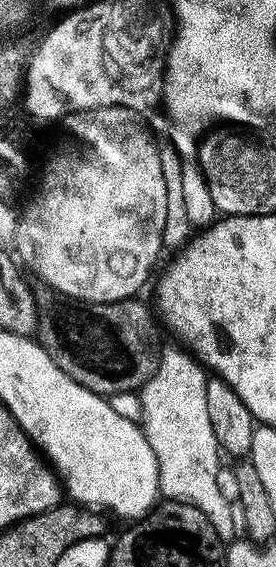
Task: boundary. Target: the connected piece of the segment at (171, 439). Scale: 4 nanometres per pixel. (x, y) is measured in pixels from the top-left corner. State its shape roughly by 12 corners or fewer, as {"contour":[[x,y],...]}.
{"contour":[[161,351],[142,385],[163,499],[200,508],[219,539],[236,510],[216,485],[208,374]]}

